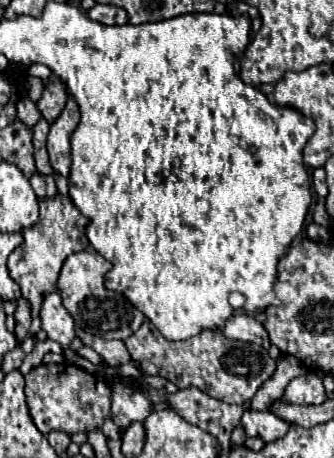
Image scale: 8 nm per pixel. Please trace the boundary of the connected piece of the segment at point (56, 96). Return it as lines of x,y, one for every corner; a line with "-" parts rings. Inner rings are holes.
53,79
51,83
45,85
43,95
37,101
37,107
39,107
41,115
49,123
53,123
59,117
59,113
63,111
65,101
67,101
67,87
65,87
65,83
61,79

